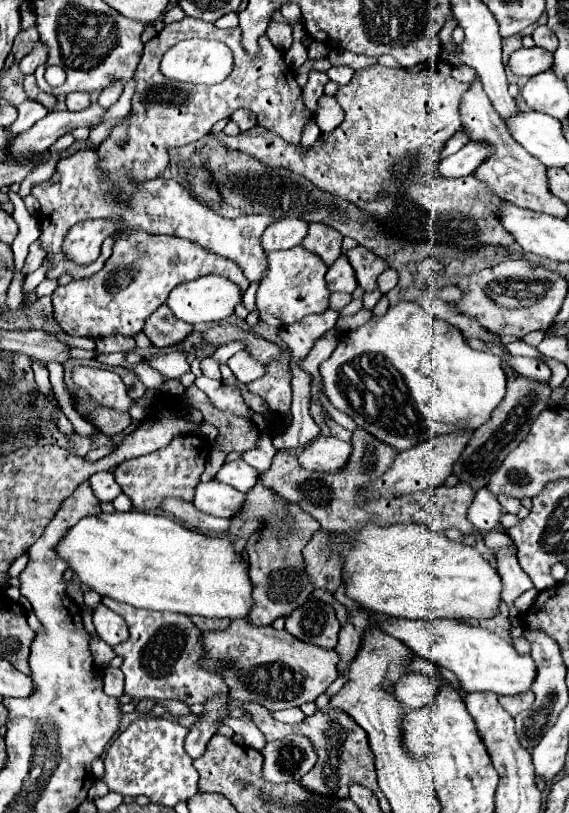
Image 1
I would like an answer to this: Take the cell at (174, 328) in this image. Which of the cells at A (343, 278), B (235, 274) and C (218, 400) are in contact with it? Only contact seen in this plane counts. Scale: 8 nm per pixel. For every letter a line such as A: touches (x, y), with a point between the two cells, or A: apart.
A: apart
B: touches (151, 314)
C: apart

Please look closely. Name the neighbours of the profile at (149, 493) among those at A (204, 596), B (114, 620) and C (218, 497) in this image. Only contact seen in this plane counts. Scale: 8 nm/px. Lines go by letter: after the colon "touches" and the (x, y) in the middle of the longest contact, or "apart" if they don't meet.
A: touches (144, 510)
B: apart
C: touches (194, 491)

